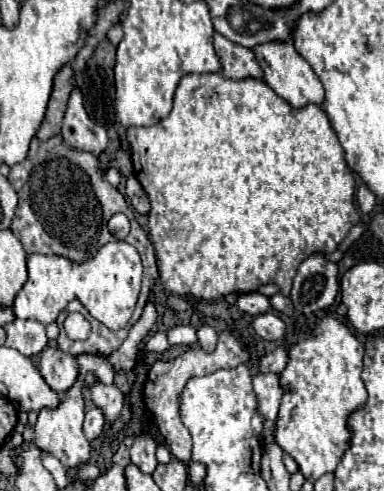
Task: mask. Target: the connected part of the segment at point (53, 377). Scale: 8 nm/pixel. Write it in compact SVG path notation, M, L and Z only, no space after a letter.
M46 346L40 354L38 372L54 392L64 394L78 378L78 362L72 354Z

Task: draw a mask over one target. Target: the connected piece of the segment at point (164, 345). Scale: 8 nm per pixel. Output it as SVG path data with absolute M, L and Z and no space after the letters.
M156 332L148 342L146 342L146 350L148 352L164 352L170 348L170 342L166 338L166 332Z

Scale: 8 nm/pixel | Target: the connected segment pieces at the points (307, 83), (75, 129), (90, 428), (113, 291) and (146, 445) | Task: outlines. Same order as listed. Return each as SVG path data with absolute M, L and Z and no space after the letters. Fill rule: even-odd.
M292 40L288 42L264 42L260 46L252 48L262 72L264 72L264 82L286 102L290 102L294 108L302 108L306 104L322 104L324 100L324 88L310 64L296 52Z
M72 90L68 98L68 108L62 124L62 138L68 146L76 150L86 150L92 154L104 152L108 144L106 130L88 118L80 90Z
M90 408L86 410L86 418L84 418L84 436L88 440L94 440L102 434L104 430L104 414L100 408Z
M124 240L108 242L100 248L100 252L88 260L86 264L74 264L62 256L42 256L30 254L28 256L28 282L14 298L14 314L22 320L38 320L42 324L50 324L58 318L58 314L66 308L68 302L78 298L88 312L106 324L110 330L120 330L128 324L142 282L142 262L134 246ZM100 256L110 256L110 274L104 274L100 266Z
M144 432L142 436L138 436L134 440L134 444L130 448L132 464L136 464L144 474L152 474L152 470L156 470L156 466L158 466L154 452L156 452L156 442L148 432Z

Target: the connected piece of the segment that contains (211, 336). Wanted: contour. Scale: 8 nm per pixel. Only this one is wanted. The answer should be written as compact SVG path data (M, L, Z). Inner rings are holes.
M200 326L200 328L198 328L198 344L200 344L206 352L212 352L212 350L216 348L216 340L218 340L218 336L216 336L214 328L210 328L210 326Z

